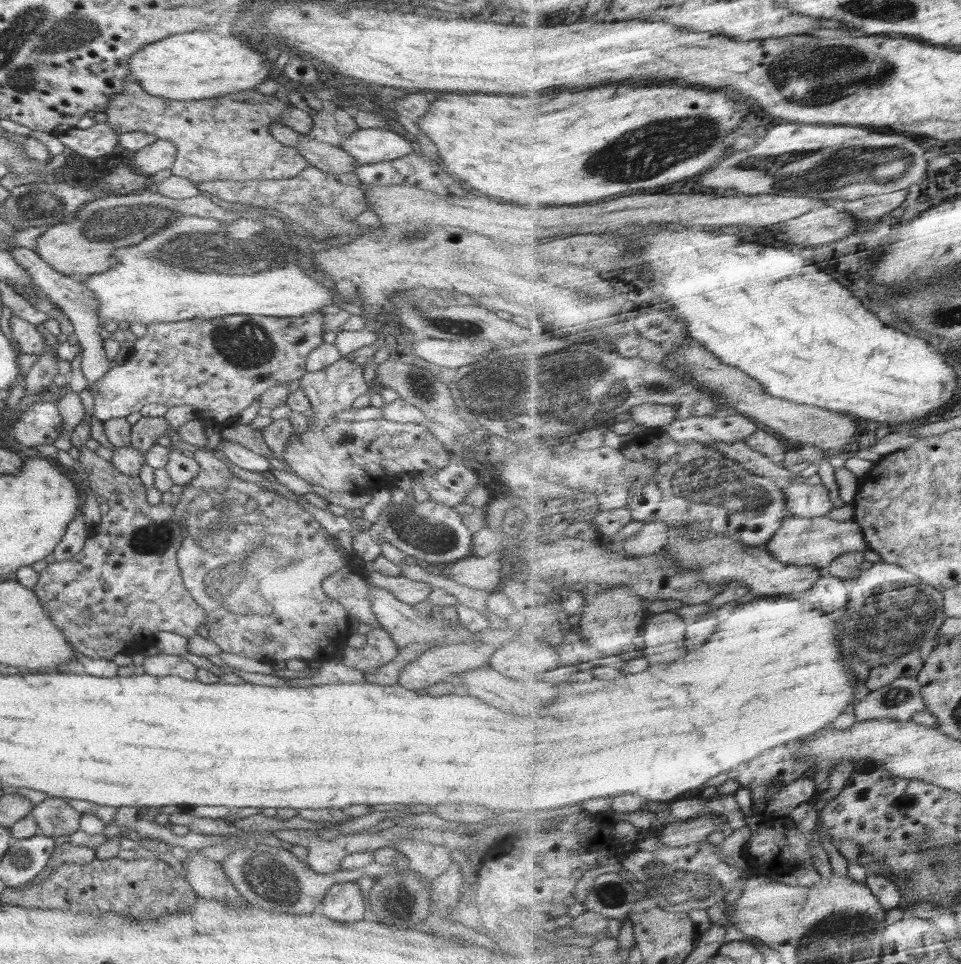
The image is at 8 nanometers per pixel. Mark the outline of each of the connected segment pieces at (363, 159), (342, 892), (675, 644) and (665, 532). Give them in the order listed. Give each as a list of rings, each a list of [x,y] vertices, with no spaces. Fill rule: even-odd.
[[[364,128],[342,139],[345,150],[359,164],[391,161],[417,151],[406,138],[388,129]]]
[[[358,882],[332,885],[321,900],[320,912],[338,922],[354,922],[369,917]]]
[[[674,611],[655,614],[647,620],[643,636],[647,646],[644,650],[646,657],[653,665],[678,661],[690,652],[686,641],[688,625]]]
[[[652,522],[636,536],[626,541],[622,553],[633,557],[650,556],[661,553],[671,542],[671,526],[666,522]]]

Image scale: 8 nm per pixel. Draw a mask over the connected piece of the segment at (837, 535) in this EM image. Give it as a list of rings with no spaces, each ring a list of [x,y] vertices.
[[[788,514],[782,529],[764,546],[770,552],[787,563],[798,565],[830,566],[838,557],[850,552],[866,552],[871,549],[861,524],[854,519],[848,522],[832,520],[828,515],[802,517]]]

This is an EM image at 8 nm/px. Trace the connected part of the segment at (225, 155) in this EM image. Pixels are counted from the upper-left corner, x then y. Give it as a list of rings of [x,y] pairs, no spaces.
[[[127,80],[122,92],[115,94],[104,110],[108,117],[106,123],[116,130],[118,136],[131,131],[141,131],[156,136],[156,139],[168,140],[177,148],[175,161],[172,163],[173,175],[187,178],[193,183],[208,180],[276,180],[294,178],[301,170],[310,166],[309,162],[297,151],[296,147],[284,146],[276,142],[270,134],[270,124],[281,122],[281,114],[293,106],[274,95],[261,95],[255,89],[228,94],[216,100],[205,98],[197,101],[179,101],[152,96],[136,80]]]

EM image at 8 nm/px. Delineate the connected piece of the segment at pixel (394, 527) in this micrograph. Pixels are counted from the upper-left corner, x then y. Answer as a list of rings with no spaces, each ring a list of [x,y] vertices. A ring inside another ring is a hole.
[[[403,499],[397,506],[384,509],[380,514],[377,524],[384,531],[386,543],[396,546],[408,556],[425,560],[432,565],[454,563],[471,556],[473,534],[452,507],[438,504],[434,500],[412,501],[413,505],[410,506]]]

